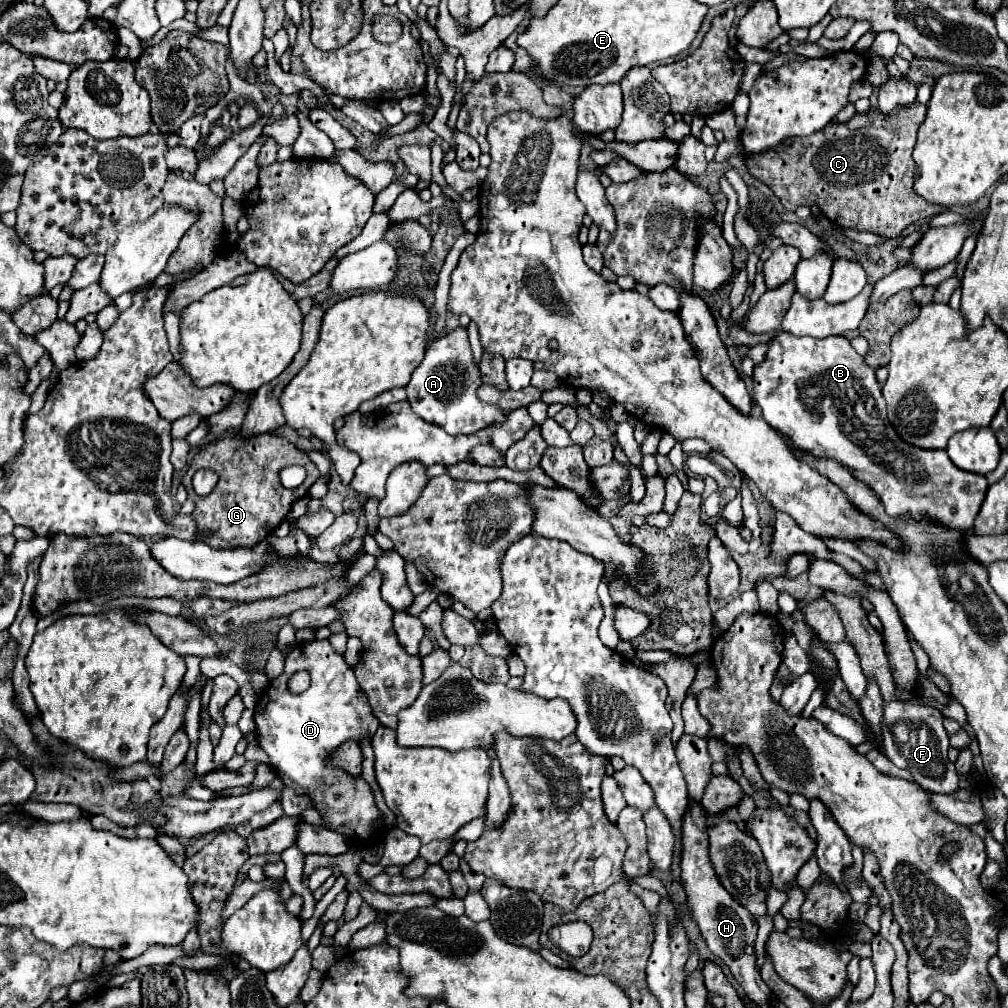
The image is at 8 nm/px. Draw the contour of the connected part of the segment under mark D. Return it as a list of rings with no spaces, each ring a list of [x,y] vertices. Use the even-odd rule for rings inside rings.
[[[328,640],[294,646],[286,656],[284,672],[274,678],[260,696],[254,710],[254,722],[256,740],[268,754],[274,772],[290,778],[304,790],[304,796],[308,796],[312,806],[320,812],[328,830],[352,840],[372,840],[376,832],[386,826],[382,812],[376,808],[370,784],[362,776],[352,776],[346,770],[328,766],[328,760],[344,742],[354,740],[360,744],[360,738],[370,738],[380,724],[352,668],[332,650]],[[300,670],[310,674],[312,684],[306,692],[292,694],[288,680]]]

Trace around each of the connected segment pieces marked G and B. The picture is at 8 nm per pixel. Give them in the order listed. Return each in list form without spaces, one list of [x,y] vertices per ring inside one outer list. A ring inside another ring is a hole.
[[[228,434],[226,438],[204,444],[196,452],[182,478],[182,484],[188,498],[196,504],[192,518],[198,528],[198,538],[204,544],[212,548],[254,548],[284,522],[292,502],[306,496],[308,488],[318,480],[318,476],[320,472],[308,454],[300,452],[294,444],[278,434],[258,434],[258,438],[252,438],[250,442],[238,442],[234,434]],[[292,464],[304,466],[308,476],[298,488],[288,490],[280,484],[280,470]],[[202,468],[218,474],[218,484],[208,496],[198,496],[192,488],[192,476]]]
[[[778,330],[776,336],[768,342],[766,358],[754,366],[752,384],[756,404],[762,408],[764,420],[774,430],[792,440],[792,444],[800,450],[806,450],[820,458],[834,458],[848,466],[854,476],[866,480],[866,484],[876,490],[890,516],[910,512],[912,518],[920,520],[924,514],[950,528],[972,528],[978,506],[982,504],[988,490],[986,478],[958,470],[944,450],[918,450],[916,446],[910,446],[908,442],[902,442],[902,438],[898,438],[886,418],[886,402],[876,380],[876,370],[872,370],[864,362],[864,358],[852,348],[848,338],[798,338],[790,332]]]

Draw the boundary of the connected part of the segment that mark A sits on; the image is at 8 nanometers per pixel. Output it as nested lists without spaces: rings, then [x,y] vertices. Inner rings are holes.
[[[456,328],[454,332],[436,338],[428,346],[422,364],[414,370],[412,380],[406,386],[406,392],[412,410],[426,422],[442,426],[448,434],[472,434],[492,422],[502,422],[506,418],[498,406],[478,400],[476,388],[480,384],[480,370],[472,362],[468,334],[464,328]]]

